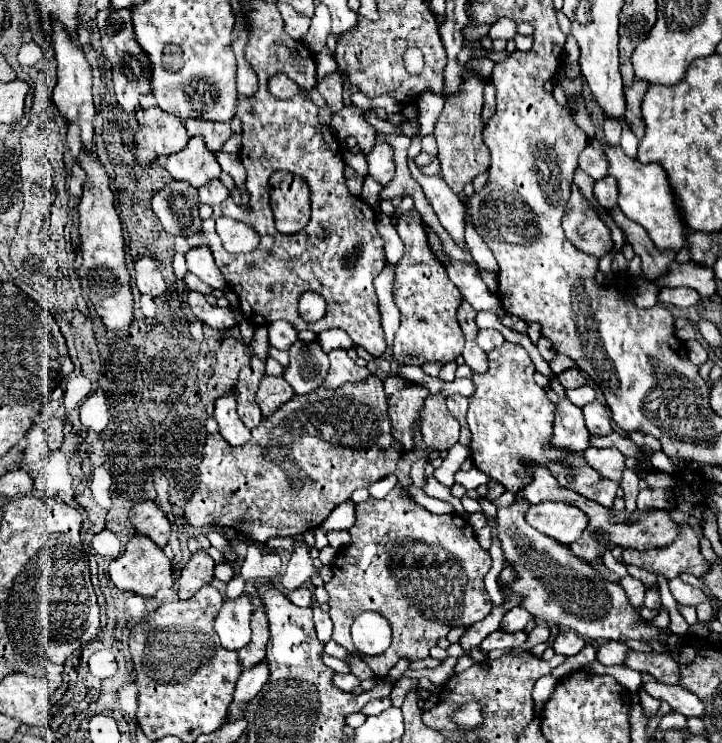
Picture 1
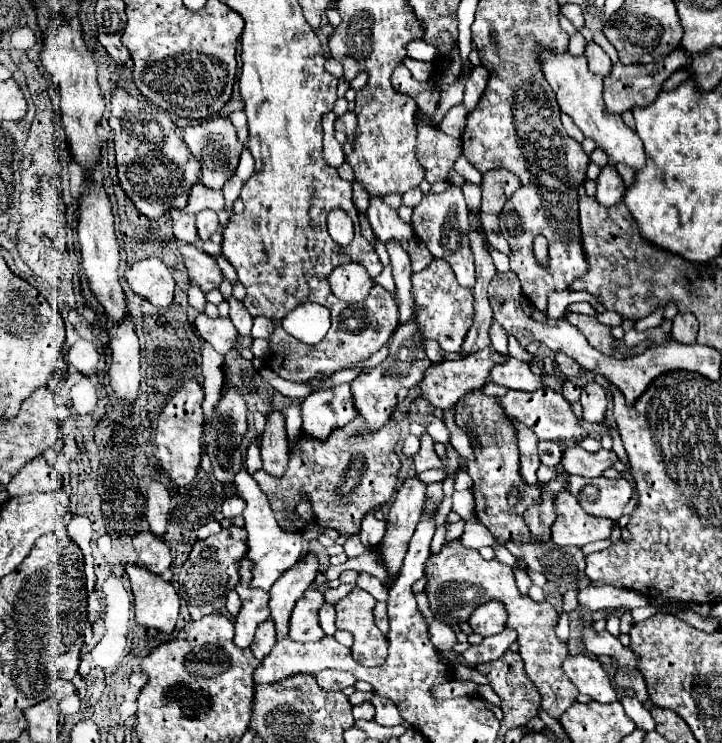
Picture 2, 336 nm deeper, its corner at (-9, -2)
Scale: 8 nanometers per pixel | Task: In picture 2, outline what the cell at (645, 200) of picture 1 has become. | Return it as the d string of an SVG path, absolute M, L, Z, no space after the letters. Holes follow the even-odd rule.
M545 49L539 53L539 65L541 65L541 71L543 71L547 83L553 87L553 91L557 95L557 103L559 103L561 111L567 113L575 121L575 125L583 131L585 137L593 139L597 143L597 147L607 151L611 165L627 163L631 169L643 167L645 153L643 153L641 139L637 137L635 131L631 131L623 123L621 115L609 115L605 111L603 79L601 79L601 75L589 71L585 55L573 57L569 51L567 53L555 53L555 51Z

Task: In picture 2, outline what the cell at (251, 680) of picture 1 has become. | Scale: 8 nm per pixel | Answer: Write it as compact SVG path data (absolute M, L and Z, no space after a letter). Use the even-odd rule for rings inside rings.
M307 553L303 555L293 567L289 567L279 581L273 583L269 595L269 607L271 607L271 617L275 621L277 627L277 637L285 637L287 635L287 621L291 617L291 609L295 605L295 601L305 593L307 587L311 587L315 575L319 569L319 561L315 553Z

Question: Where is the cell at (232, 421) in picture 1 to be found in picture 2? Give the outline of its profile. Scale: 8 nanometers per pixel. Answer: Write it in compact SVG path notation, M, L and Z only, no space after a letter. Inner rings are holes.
M241 469L237 475L235 475L235 485L237 485L237 493L245 499L247 507L243 511L243 517L245 517L245 529L249 533L249 551L247 551L247 559L253 563L253 569L251 569L251 583L249 587L261 587L263 591L269 591L273 587L273 583L279 579L279 575L289 569L295 561L301 559L303 555L303 537L289 537L277 523L271 507L269 507L269 501L267 501L267 495L259 489L259 485L255 485L255 479L245 471Z

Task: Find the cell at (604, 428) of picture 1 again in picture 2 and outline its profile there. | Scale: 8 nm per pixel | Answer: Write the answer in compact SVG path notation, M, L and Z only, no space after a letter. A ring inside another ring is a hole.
M589 381L581 391L581 405L583 405L583 419L589 423L601 423L605 419L605 407L607 407L607 393L605 389Z

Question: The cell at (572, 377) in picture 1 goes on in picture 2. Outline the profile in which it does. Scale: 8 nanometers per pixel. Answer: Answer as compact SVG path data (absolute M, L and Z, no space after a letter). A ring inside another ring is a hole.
M561 351L555 353L555 363L557 363L557 367L561 369L561 373L563 373L567 379L577 377L579 371L581 371L581 365L579 365L575 359L571 359L569 355L561 353Z

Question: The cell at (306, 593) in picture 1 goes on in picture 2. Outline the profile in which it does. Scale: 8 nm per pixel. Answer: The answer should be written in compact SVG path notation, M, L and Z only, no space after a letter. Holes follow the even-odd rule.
M307 589L303 597L295 603L291 621L289 621L289 639L293 641L319 641L323 637L323 631L319 629L317 611L323 603L323 593L317 589Z

